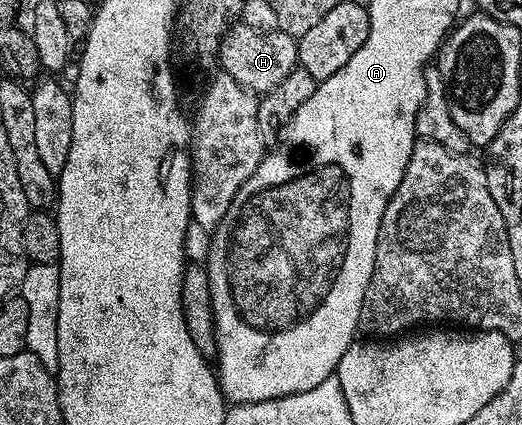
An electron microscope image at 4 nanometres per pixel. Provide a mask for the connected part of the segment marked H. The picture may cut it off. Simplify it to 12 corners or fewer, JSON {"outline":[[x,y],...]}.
{"outline":[[237,21],[220,70],[262,97],[298,66],[297,39]]}

